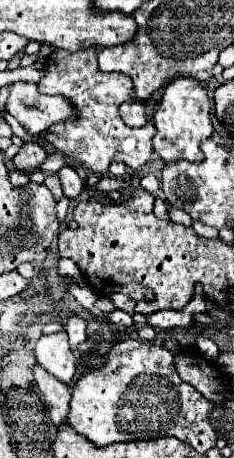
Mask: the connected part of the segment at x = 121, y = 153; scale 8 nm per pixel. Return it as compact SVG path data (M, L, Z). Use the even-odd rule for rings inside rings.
M94 47L90 49L80 49L80 51L62 51L62 49L56 49L50 57L52 61L56 61L56 67L52 65L46 75L40 79L38 83L38 89L46 95L66 95L72 103L74 103L74 109L78 111L78 119L76 121L64 121L64 123L58 123L58 125L52 125L48 131L44 131L44 135L48 137L48 141L64 155L64 157L70 157L70 159L76 159L80 161L86 169L94 171L96 175L106 175L108 173L108 167L112 161L124 161L128 167L132 169L140 169L142 165L148 163L148 159L152 157L152 137L156 133L156 127L154 125L144 125L140 129L132 129L128 127L122 117L118 115L118 107L126 101L126 99L132 99L132 79L124 73L104 73L98 69L98 53Z

